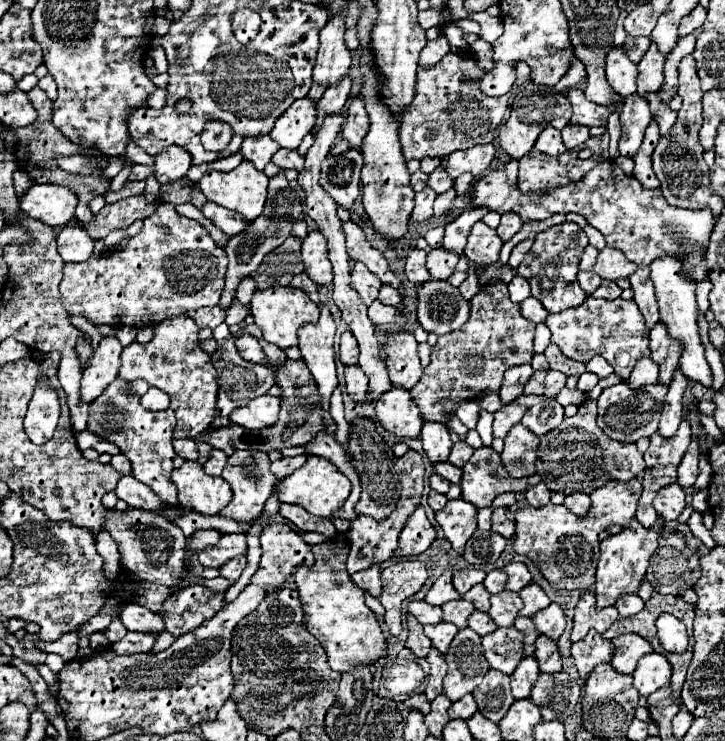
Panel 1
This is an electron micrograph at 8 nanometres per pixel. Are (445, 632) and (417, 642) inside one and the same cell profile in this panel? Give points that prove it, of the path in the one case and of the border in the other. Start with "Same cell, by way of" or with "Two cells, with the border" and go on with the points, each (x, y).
Two cells, with the border (424, 626), (424, 634), (431, 640), (432, 646)

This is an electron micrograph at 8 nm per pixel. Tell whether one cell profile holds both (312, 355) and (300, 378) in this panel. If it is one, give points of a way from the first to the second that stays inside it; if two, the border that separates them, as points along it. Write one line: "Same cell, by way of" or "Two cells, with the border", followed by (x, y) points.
Two cells, with the border (302, 358), (307, 364), (308, 370), (315, 380), (318, 394), (321, 396), (321, 411), (324, 424), (326, 424), (325, 430)

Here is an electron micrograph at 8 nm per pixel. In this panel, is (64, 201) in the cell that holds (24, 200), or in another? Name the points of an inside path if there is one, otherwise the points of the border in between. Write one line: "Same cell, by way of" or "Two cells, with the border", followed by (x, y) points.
Same cell, by way of (44, 202)

